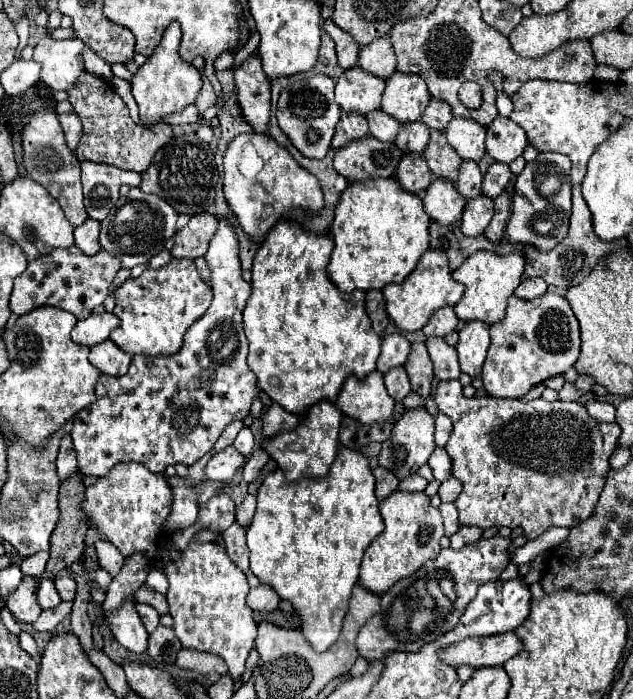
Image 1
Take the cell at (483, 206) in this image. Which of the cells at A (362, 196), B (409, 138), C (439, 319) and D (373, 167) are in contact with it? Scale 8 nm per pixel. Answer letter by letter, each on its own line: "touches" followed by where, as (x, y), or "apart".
A: apart
B: apart
C: apart
D: apart

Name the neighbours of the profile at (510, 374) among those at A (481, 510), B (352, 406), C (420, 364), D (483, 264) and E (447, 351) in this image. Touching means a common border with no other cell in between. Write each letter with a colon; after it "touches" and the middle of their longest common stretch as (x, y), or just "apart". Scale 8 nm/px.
A: touches (503, 398)
B: apart
C: apart
D: touches (505, 310)
E: apart

